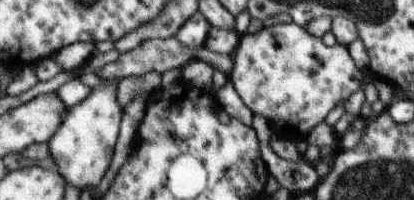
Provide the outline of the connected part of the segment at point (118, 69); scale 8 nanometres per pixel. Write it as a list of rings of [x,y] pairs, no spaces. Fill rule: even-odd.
[[[175,37],[167,39],[155,38],[147,41],[143,41],[139,47],[136,47],[133,51],[122,53],[116,61],[104,65],[102,68],[97,69],[96,75],[101,81],[109,81],[112,79],[124,80],[131,76],[142,76],[145,73],[151,73],[151,71],[157,71],[157,73],[165,73],[169,69],[182,68],[189,60],[201,60],[208,63],[214,70],[222,71],[229,75],[233,71],[233,63],[235,59],[232,55],[216,54],[209,51],[206,47],[198,47],[195,49],[189,49],[185,47],[183,43],[179,43]]]

